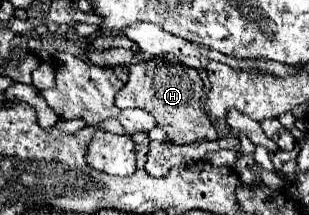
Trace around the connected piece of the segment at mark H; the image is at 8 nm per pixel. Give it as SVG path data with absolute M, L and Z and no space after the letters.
M160 56L132 64L130 78L126 86L116 94L114 104L119 109L142 108L146 112L152 112L158 126L164 128L172 144L190 144L194 140L216 140L216 128L210 122L208 112L202 106L202 94L204 84L198 74L198 70L184 66L180 62L168 62Z

